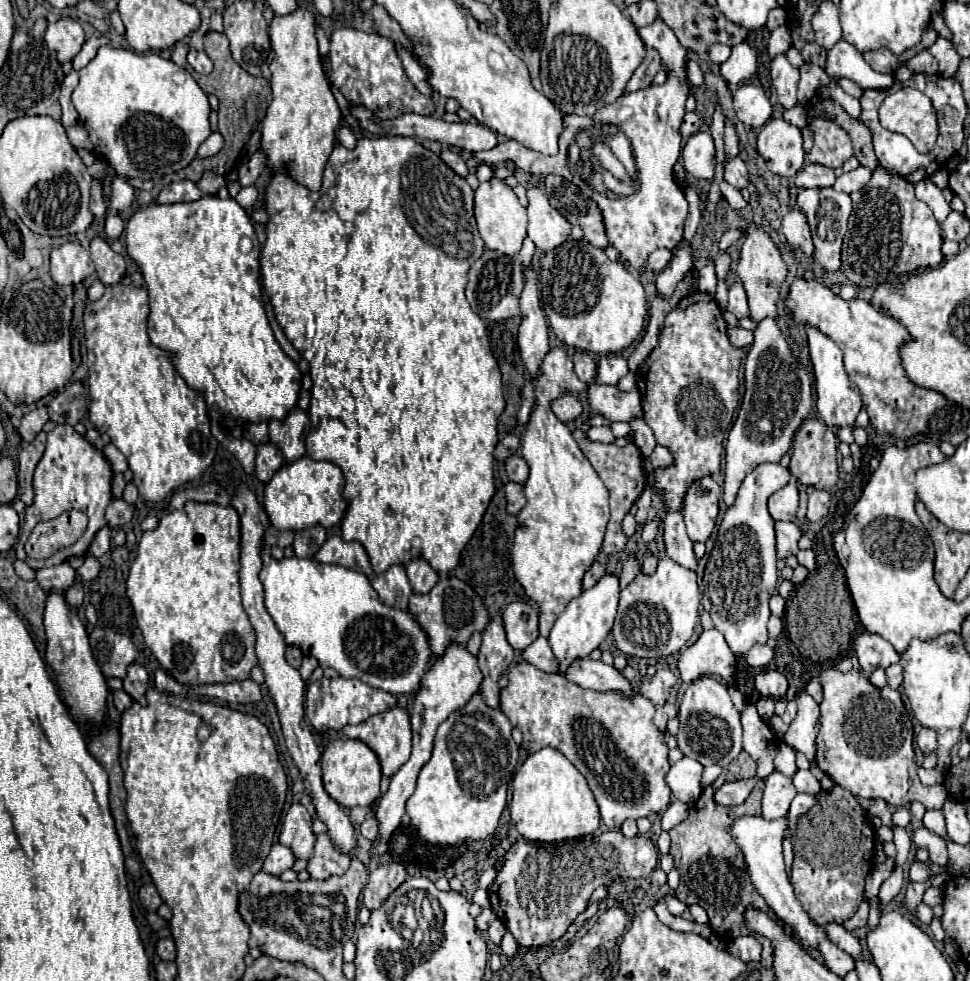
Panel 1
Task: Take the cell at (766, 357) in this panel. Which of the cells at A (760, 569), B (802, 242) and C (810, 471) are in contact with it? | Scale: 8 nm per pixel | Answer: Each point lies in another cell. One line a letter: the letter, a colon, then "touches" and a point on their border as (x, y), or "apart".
A: touches (747, 474)
B: apart
C: touches (795, 433)

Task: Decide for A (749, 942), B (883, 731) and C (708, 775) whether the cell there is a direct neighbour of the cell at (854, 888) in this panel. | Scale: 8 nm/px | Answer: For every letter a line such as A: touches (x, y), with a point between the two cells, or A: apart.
A: apart
B: touches (848, 790)
C: apart

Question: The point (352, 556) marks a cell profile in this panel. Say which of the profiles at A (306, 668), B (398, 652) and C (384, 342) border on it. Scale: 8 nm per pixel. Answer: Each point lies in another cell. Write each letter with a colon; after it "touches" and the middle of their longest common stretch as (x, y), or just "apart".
A: apart
B: touches (343, 567)
C: touches (363, 549)

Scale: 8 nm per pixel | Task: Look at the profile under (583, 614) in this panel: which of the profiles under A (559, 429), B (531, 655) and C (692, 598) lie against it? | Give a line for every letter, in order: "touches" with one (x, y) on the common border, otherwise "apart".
A: touches (563, 610)
B: touches (551, 653)
C: touches (616, 613)

